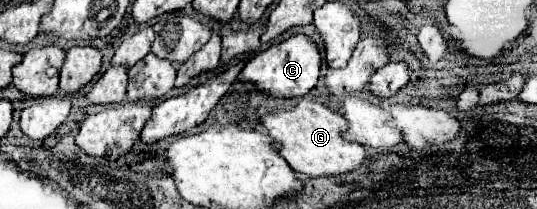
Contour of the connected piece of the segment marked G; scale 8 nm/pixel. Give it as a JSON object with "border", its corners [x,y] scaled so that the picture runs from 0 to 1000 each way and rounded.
{"border":[[[559,474],[559,493],[540,531],[518,522],[503,550],[492,550],[488,598],[499,617],[507,665],[525,684],[521,742],[533,761],[533,780],[551,828],[562,828],[570,847],[641,837],[667,809],[682,761],[678,694],[663,675],[644,675],[637,656],[637,636],[648,627],[644,569],[633,541],[615,531],[611,512],[574,474]]]}

